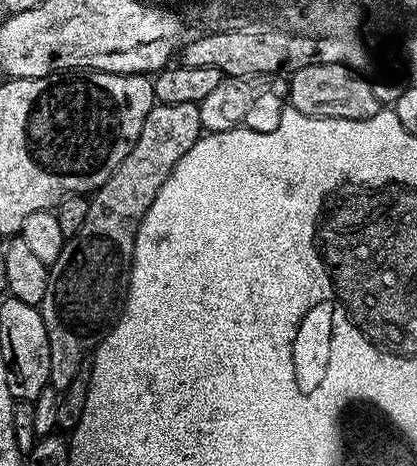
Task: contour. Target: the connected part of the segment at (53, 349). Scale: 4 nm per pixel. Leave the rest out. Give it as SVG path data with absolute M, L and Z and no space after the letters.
M190 102L153 104L150 114L146 114L146 122L142 122L142 134L138 134L138 142L134 142L134 150L130 150L130 154L126 154L126 158L122 158L118 170L114 170L114 174L110 174L110 178L107 182L96 189L95 192L91 193L90 199L88 200L86 222L82 222L82 230L78 230L76 236L65 239L64 245L62 246L62 254L58 254L58 258L51 264L48 270L46 298L42 298L42 302L38 306L42 314L42 322L46 322L46 338L50 338L50 378L48 382L53 388L63 390L66 386L70 386L70 382L74 382L74 374L78 374L78 366L82 366L82 362L91 357L92 353L96 350L96 345L103 340L109 328L120 319L120 313L128 295L128 272L132 269L132 251L134 250L134 242L138 234L138 226L142 222L146 210L150 210L150 202L154 202L158 190L162 190L162 186L168 183L170 174L176 169L178 162L195 146L196 141L200 139L201 135L202 129L200 127L199 104L191 104Z

